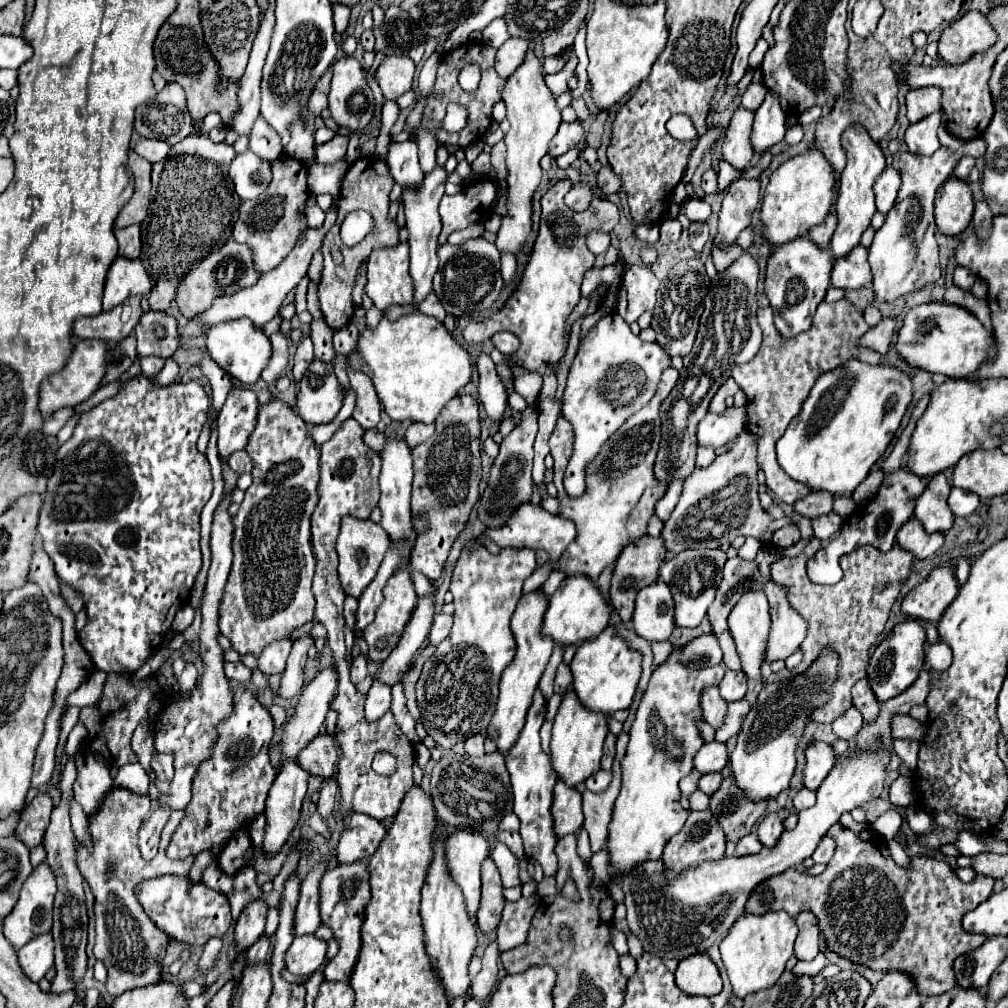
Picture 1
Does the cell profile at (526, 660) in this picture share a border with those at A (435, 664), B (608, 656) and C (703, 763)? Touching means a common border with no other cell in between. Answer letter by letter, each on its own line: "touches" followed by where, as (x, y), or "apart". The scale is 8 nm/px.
A: touches (507, 665)
B: apart
C: apart

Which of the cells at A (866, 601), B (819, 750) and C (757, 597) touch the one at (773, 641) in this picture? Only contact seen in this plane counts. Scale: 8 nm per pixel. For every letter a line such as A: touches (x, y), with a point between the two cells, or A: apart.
A: touches (794, 607)
B: apart
C: touches (770, 621)

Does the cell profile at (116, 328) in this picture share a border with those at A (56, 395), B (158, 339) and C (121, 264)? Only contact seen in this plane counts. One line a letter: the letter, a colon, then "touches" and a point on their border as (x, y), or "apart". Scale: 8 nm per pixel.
A: touches (97, 340)
B: touches (138, 322)
C: touches (122, 301)

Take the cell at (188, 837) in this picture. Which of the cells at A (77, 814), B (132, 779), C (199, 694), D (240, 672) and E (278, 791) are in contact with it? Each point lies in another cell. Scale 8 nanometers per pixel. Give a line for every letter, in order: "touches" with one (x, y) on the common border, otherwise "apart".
A: apart
B: apart
C: touches (211, 747)
D: touches (241, 684)
E: touches (268, 792)

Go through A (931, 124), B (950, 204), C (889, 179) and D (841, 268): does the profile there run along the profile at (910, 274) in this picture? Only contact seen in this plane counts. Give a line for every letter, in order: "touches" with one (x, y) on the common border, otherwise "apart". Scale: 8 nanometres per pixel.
A: touches (936, 150)
B: touches (933, 201)
C: touches (897, 193)
D: touches (869, 267)

